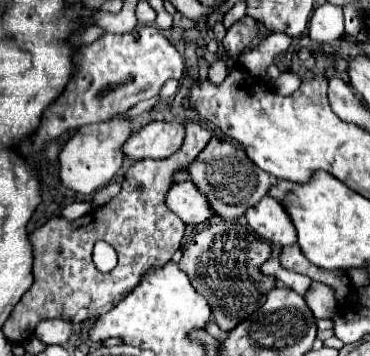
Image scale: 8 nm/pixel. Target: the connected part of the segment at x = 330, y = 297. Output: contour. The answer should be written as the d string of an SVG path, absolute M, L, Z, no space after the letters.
M313 281L303 297L305 297L309 309L313 311L315 319L335 317L337 305L335 305L335 293L333 293L331 287L327 287L327 285L319 283L319 281Z

